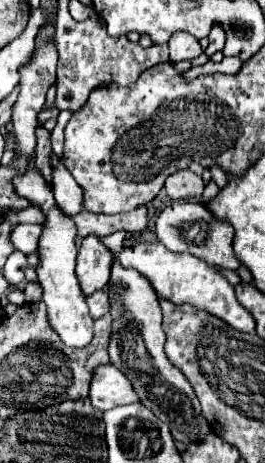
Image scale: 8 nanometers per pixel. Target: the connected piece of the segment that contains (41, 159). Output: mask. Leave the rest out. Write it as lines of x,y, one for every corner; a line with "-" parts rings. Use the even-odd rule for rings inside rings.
45,127
37,129
37,147
35,147
35,167
43,175
43,179
51,185
53,167
51,167
51,133

